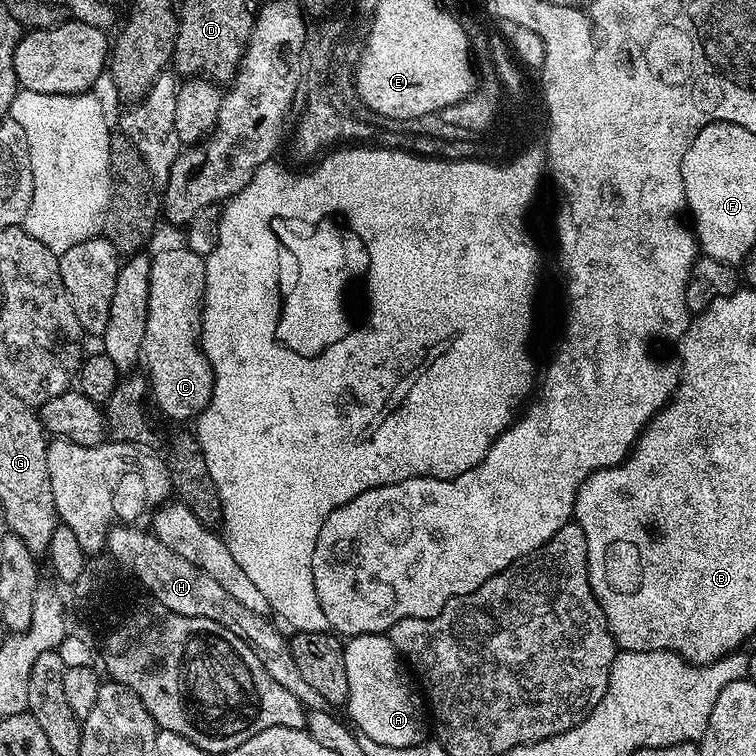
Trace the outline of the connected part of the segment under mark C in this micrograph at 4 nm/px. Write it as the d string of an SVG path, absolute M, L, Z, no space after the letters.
M186 246L168 248L152 256L150 302L142 364L152 386L157 409L172 420L195 421L206 410L214 390L214 374L200 346L200 327L204 321L206 294L205 257Z

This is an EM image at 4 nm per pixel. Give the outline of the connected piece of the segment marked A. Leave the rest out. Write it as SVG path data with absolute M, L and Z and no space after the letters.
M375 632L351 637L344 644L344 657L348 683L346 711L352 715L351 723L358 729L359 735L374 738L374 742L382 746L395 748L409 748L425 743L425 697L413 673L406 667L400 651L387 635Z

